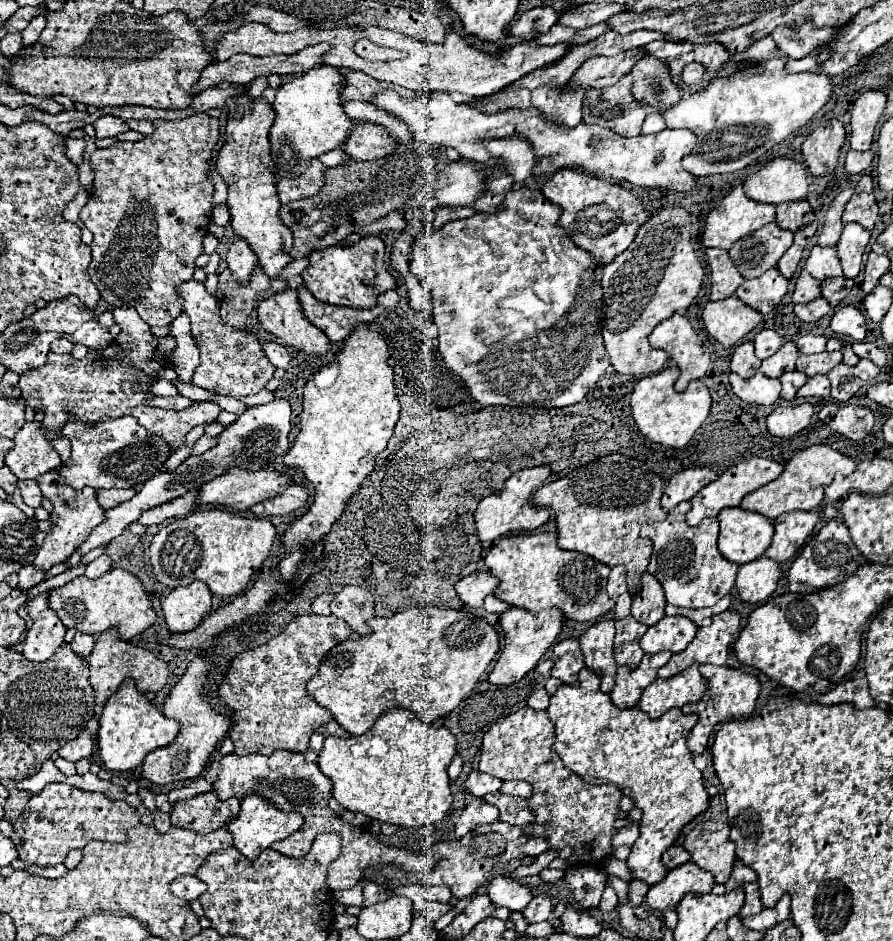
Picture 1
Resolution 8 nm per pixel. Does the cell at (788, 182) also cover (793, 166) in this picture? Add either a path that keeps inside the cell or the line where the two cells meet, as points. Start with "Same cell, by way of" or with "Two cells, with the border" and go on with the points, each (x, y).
Same cell, by way of (792, 174)

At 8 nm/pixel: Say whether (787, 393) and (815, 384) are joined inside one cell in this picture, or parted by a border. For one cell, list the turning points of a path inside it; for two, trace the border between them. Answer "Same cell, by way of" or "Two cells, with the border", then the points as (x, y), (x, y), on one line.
Two cells, with the border (797, 396), (798, 389), (802, 385), (804, 385), (807, 376)

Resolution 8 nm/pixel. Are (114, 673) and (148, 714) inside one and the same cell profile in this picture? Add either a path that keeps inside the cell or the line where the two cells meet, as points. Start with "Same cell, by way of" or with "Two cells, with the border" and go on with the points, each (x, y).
Two cells, with the border (104, 707), (108, 699), (116, 693), (118, 687), (124, 682), (124, 679), (134, 679), (137, 689), (141, 693), (150, 695)

